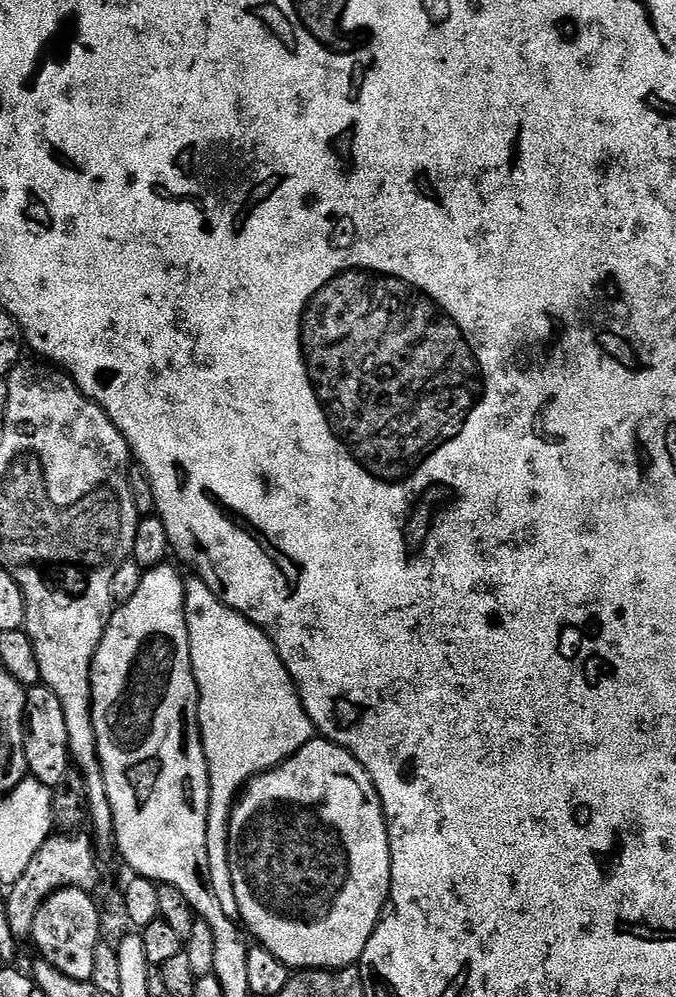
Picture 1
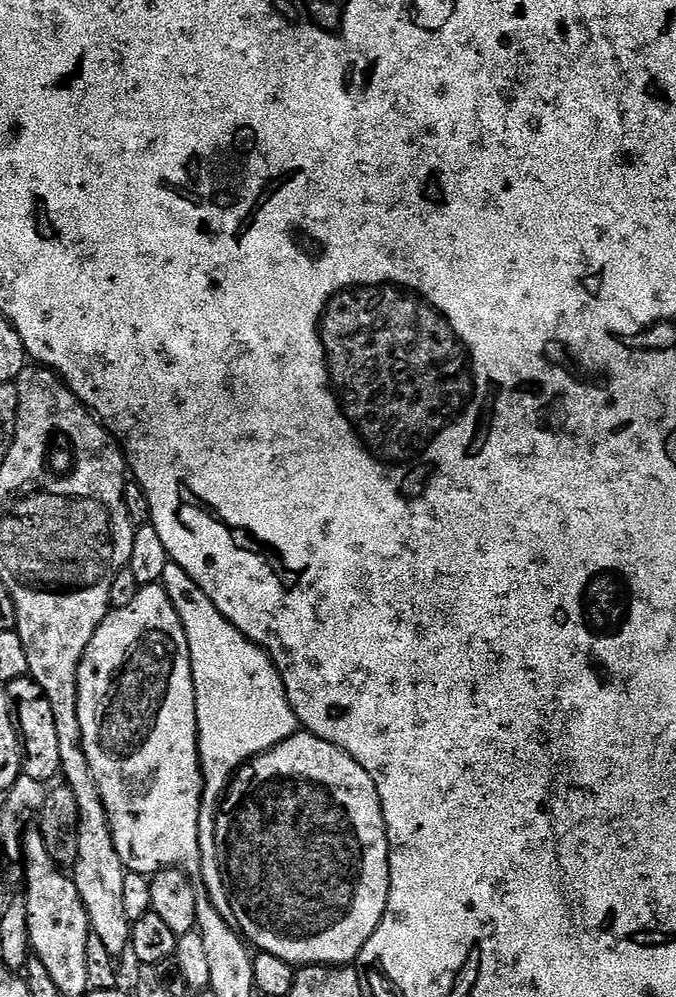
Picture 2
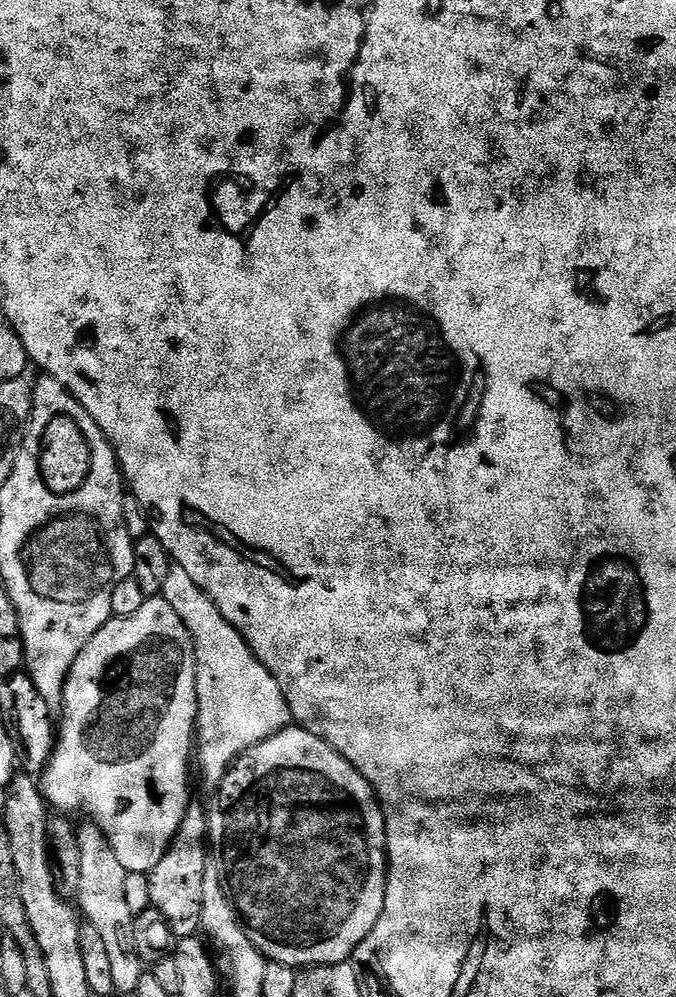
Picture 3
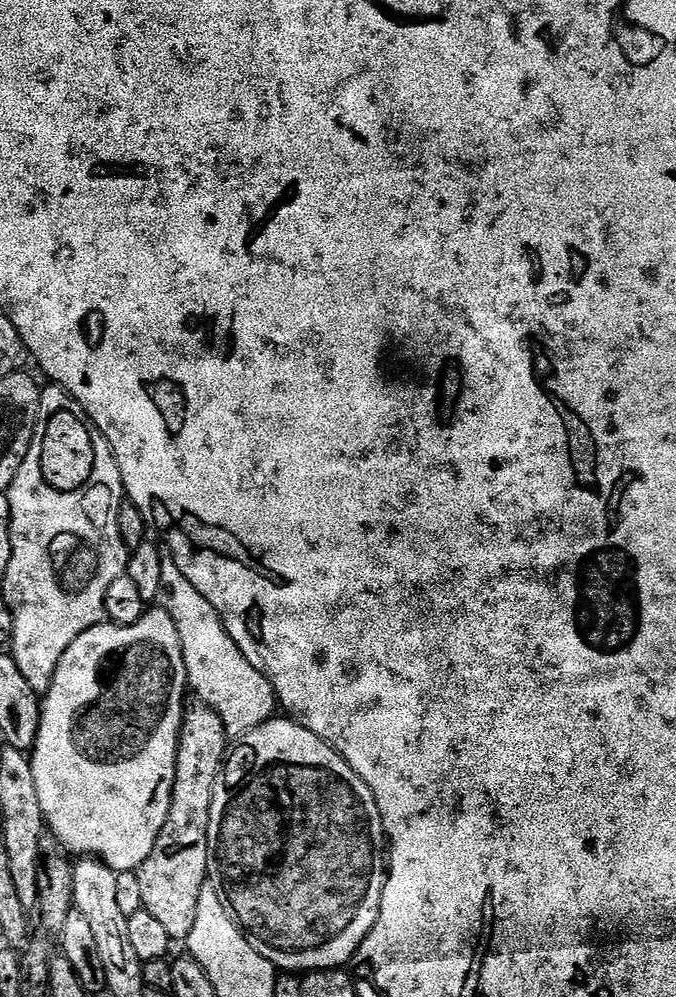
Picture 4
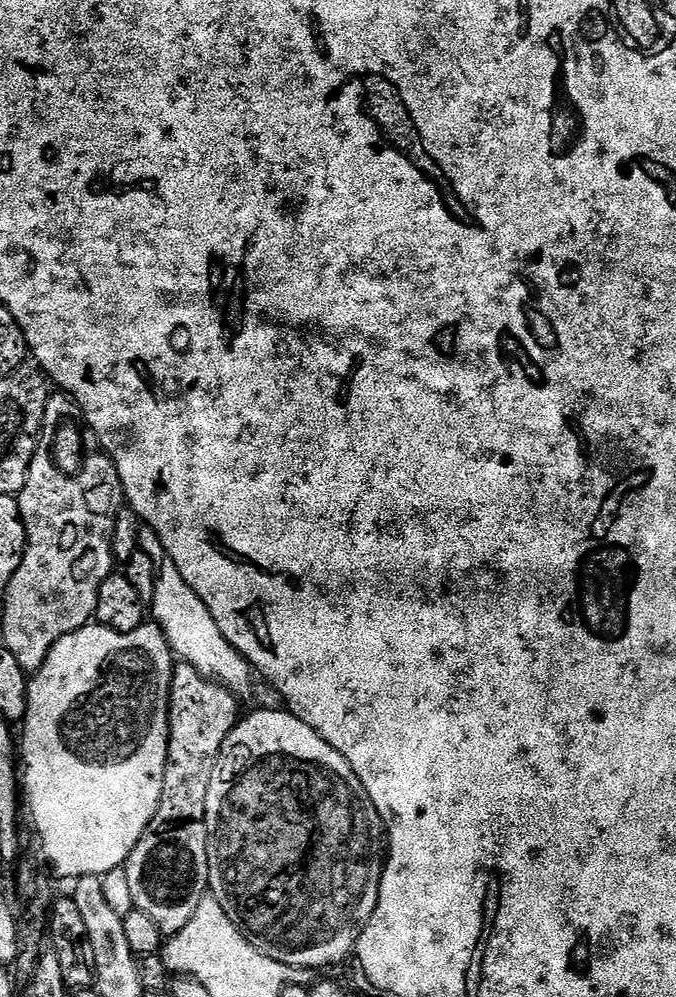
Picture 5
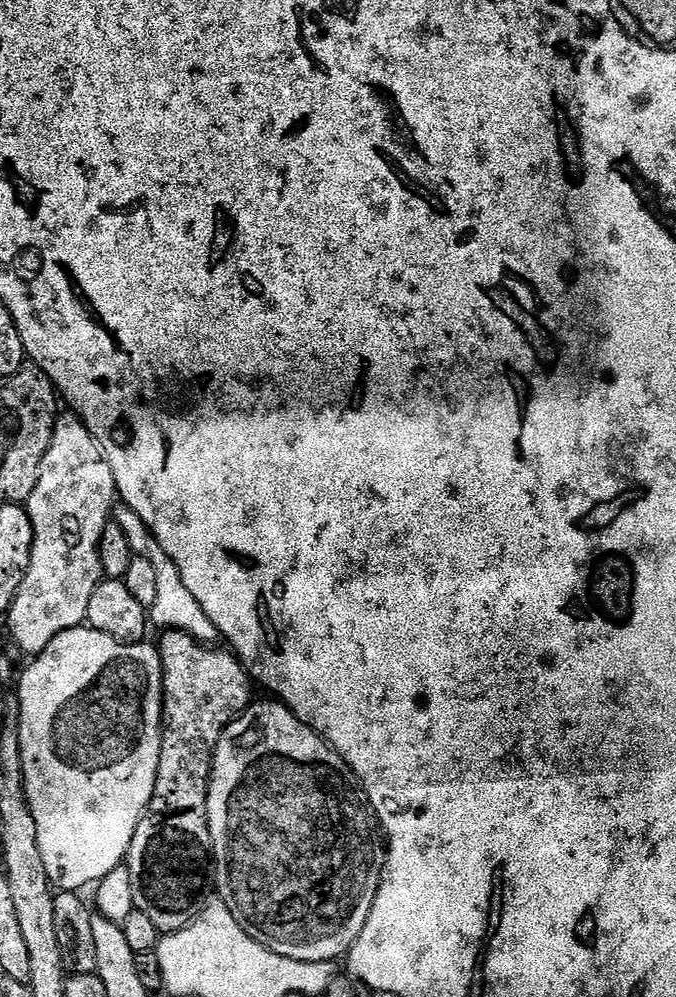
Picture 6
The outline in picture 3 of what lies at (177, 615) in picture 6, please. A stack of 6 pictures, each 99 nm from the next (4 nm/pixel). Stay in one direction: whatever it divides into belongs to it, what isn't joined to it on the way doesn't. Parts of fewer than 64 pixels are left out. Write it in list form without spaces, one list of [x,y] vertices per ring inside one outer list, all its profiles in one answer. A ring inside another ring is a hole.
[[[172,565],[170,574],[166,574],[162,595],[166,602],[170,602],[170,606],[174,606],[178,618],[182,618],[186,630],[192,635],[192,652],[196,656],[198,760],[200,756],[200,772],[204,775],[205,786],[209,790],[215,790],[220,787],[228,769],[242,753],[293,723],[290,706],[286,706],[286,698],[270,670],[266,670],[266,666],[258,662],[242,634],[238,634],[238,630],[234,630],[234,626],[230,626],[226,618],[222,618],[216,603],[196,585],[194,578],[190,578],[186,570],[182,570],[182,566]]]

